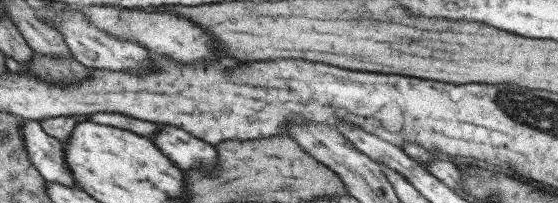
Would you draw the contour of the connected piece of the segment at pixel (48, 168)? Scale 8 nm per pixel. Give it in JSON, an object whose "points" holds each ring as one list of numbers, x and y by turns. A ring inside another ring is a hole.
{"points":[[27,120,21,131,25,138,27,158,41,174,44,182,74,187,75,182,63,159,63,144,42,132,39,121]]}

